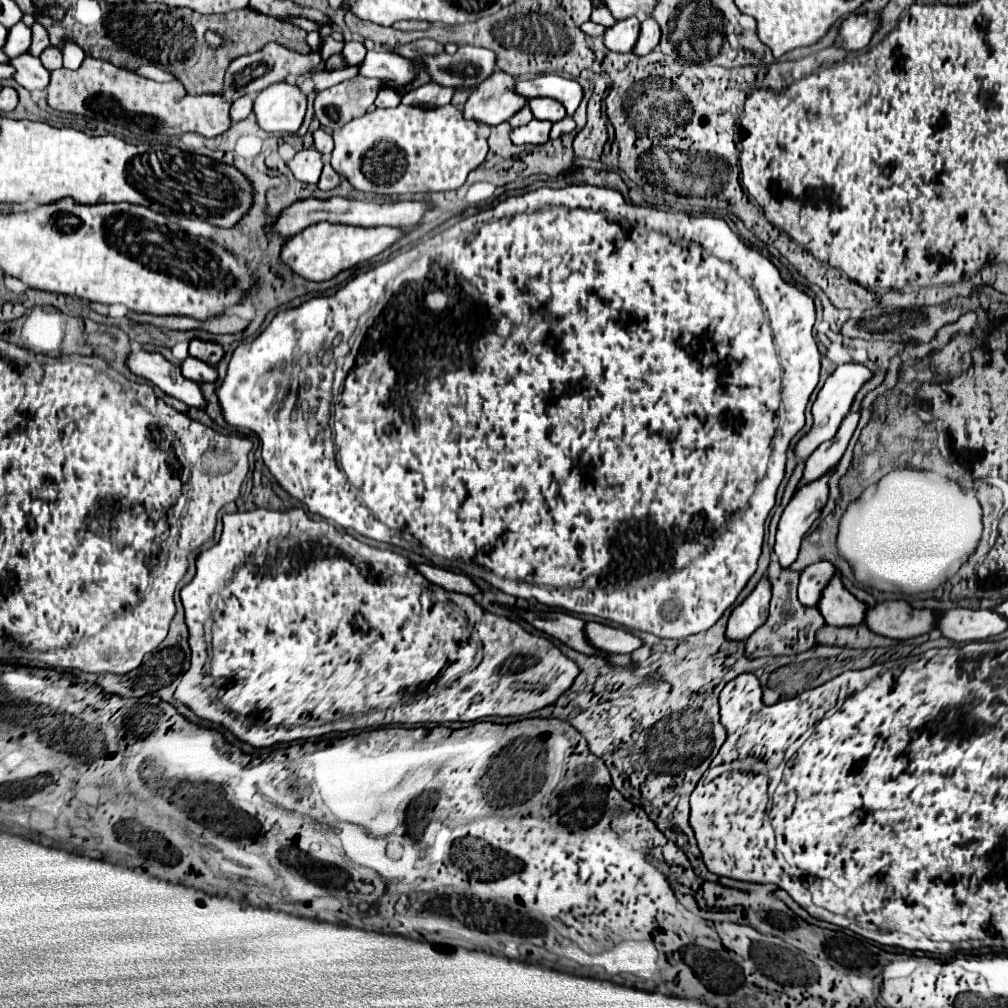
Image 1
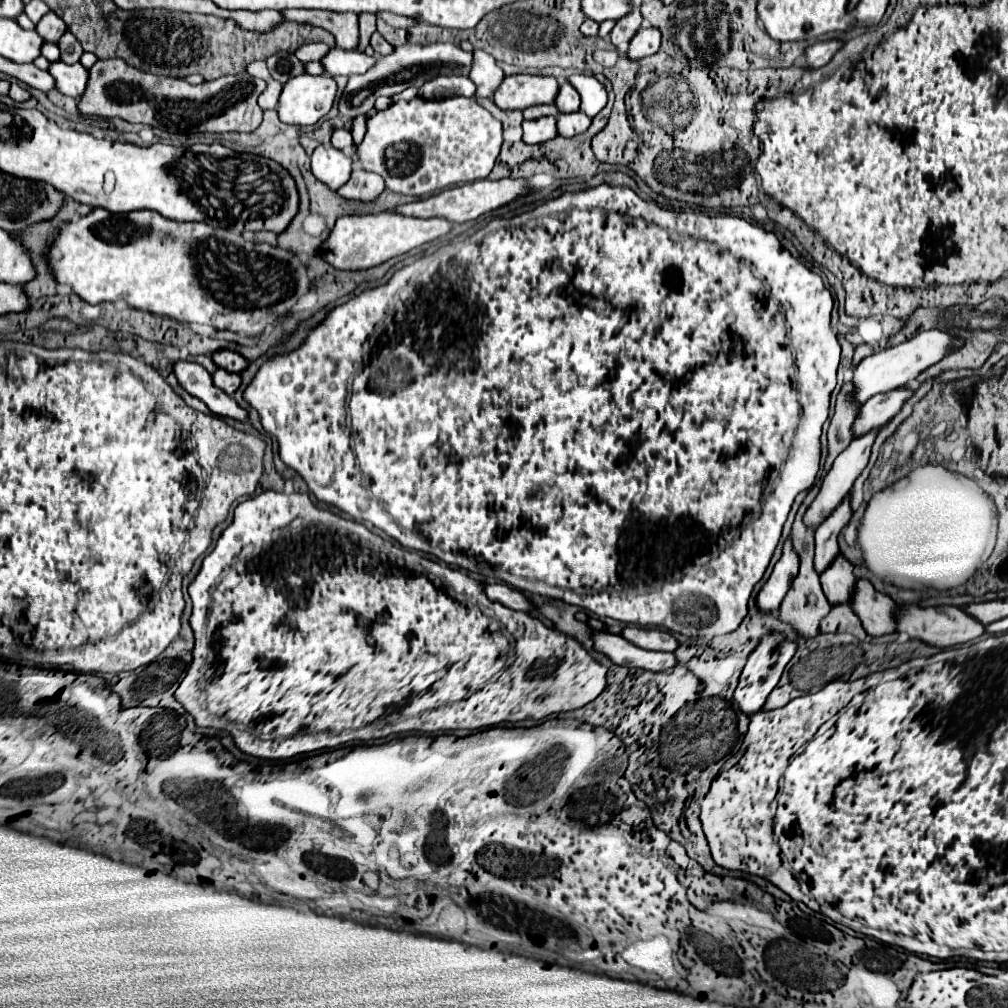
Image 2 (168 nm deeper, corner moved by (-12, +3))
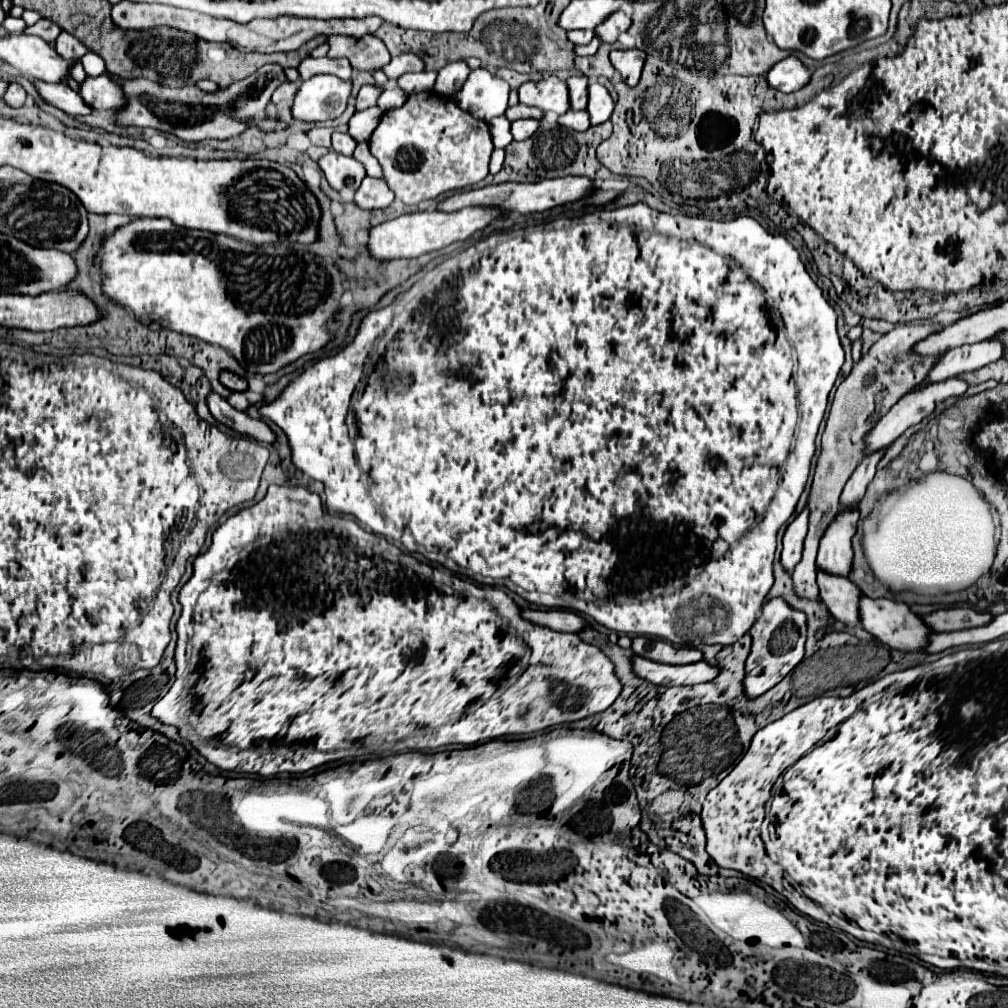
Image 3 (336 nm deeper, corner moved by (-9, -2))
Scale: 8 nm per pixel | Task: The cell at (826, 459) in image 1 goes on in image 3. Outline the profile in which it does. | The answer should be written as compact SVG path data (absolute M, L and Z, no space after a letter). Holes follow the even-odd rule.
M985 340L985 342L973 344L973 346L953 348L939 358L939 362L933 366L933 370L929 370L925 380L921 384L917 384L913 388L913 392L917 392L919 388L925 388L927 384L945 382L945 378L953 378L963 372L971 372L981 366L987 366L987 364L999 360L1001 354L1003 354L1003 346L997 340Z

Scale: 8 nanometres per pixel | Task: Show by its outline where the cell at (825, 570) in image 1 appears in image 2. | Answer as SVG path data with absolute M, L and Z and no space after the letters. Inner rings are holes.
M846 495L844 501L818 525L816 529L816 571L822 573L832 561L834 557L840 553L838 549L838 535L840 531L848 525L850 517L852 517L852 507L850 507L850 497Z

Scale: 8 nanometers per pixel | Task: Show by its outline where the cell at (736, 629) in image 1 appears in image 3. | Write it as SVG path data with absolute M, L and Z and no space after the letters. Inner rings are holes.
M805 508L789 526L783 536L783 550L781 550L781 566L785 568L787 574L793 572L793 566L801 560L801 550L803 550L803 540L807 534L807 516L809 510Z

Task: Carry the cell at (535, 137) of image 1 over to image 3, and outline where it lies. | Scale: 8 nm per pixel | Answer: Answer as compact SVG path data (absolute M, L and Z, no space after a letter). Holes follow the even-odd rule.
M515 120L515 122L511 122L513 140L531 138L537 132L537 126L539 126L539 120Z

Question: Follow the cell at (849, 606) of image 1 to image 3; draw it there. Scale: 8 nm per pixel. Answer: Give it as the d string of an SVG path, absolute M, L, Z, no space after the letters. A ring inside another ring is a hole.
M841 512L829 524L825 536L821 538L817 554L819 570L827 570L827 574L837 574L837 576L849 576L853 562L851 538L855 536L857 520L859 512Z

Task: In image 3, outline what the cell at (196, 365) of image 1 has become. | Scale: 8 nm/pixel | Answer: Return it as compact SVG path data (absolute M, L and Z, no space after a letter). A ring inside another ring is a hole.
M245 390L245 392L231 392L229 398L227 398L227 402L229 402L233 408L237 408L237 410L245 410L249 404L255 404L255 402L259 402L259 400L261 400L261 396L253 394L253 392L249 392L249 390Z

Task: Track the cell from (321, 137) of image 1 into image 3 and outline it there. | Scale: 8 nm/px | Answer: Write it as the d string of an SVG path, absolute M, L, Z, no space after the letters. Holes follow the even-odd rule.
M335 132L335 134L333 134L333 144L331 144L331 148L333 148L335 152L339 152L339 154L343 154L343 156L351 156L353 150L355 150L355 146L357 146L357 142L355 142L349 134L341 134L341 132Z

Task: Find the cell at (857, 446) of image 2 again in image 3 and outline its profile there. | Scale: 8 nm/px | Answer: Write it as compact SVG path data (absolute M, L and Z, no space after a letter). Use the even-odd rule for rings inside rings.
M949 378L945 382L925 386L923 390L905 394L897 402L897 406L893 406L893 410L889 410L885 414L885 418L881 418L881 422L877 422L877 426L873 426L873 434L869 434L869 450L865 450L865 454L887 448L909 426L921 422L927 414L931 414L935 410L937 402L941 402L949 396L961 398L965 394L965 390L967 390L967 384L963 380Z

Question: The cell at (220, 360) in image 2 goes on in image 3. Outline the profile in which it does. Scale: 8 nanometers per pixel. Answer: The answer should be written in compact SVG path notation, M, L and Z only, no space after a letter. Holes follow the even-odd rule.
M223 370L223 372L219 374L219 380L221 380L221 384L227 386L229 390L245 390L245 388L247 388L247 380L241 378L241 376L237 376L237 374L231 372L231 370Z

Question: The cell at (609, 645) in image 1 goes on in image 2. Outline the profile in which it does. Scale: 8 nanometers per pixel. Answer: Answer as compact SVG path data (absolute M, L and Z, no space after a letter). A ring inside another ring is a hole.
M626 627L622 637L632 641L636 647L650 649L650 651L676 651L678 641L668 631L660 629L644 629L644 627Z

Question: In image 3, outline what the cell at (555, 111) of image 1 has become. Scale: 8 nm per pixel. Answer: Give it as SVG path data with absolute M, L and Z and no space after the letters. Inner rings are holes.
M571 76L567 80L567 88L569 88L571 110L585 110L585 106L587 106L587 78Z

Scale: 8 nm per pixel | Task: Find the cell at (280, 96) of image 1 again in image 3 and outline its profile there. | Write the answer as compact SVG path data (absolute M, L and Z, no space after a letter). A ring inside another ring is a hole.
M313 76L297 88L291 116L301 122L321 122L339 118L347 106L351 82L337 76Z

